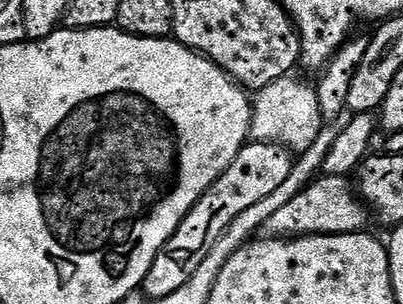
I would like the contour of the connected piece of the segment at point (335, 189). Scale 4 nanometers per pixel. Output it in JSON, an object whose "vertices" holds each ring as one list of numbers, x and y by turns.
{"vertices":[[320,175,305,186,285,207,280,207,273,215,269,215,265,226,266,232,273,237,290,239,293,237,309,237,313,233,357,233,368,228,368,206,361,200,356,186,348,182,348,178]]}

